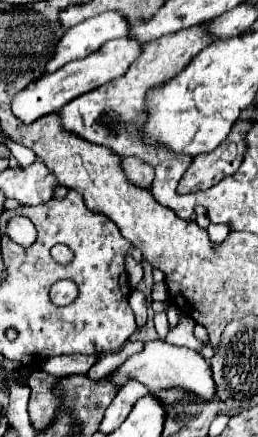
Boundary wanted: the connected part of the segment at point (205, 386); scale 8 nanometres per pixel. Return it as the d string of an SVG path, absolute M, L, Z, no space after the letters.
M161 339L157 341L147 341L143 351L131 355L125 363L121 363L115 371L111 371L107 375L107 379L113 383L113 387L119 391L127 381L135 379L139 383L143 383L147 389L153 387L153 391L161 391L161 389L185 389L189 393L197 393L197 397L205 399L205 401L213 401L215 399L215 381L209 369L209 363L205 361L205 357L193 349L185 349L185 347L175 347L169 345Z

